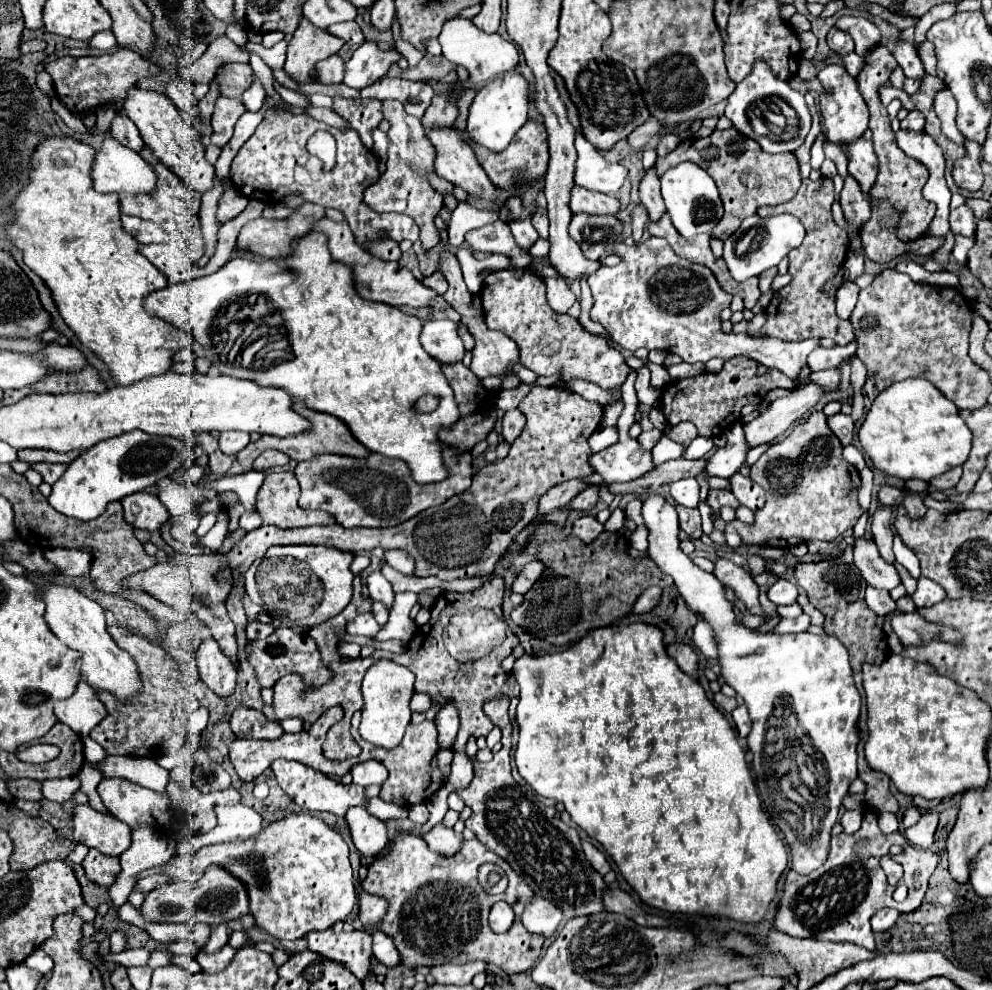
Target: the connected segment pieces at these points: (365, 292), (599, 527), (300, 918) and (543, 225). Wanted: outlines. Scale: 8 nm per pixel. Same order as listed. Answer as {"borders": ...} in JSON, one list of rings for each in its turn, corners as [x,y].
{"borders":[[[[329,221],[325,233],[329,237],[329,251],[331,251],[333,261],[339,261],[339,263],[345,263],[351,267],[355,289],[357,289],[359,297],[363,297],[367,301],[387,303],[393,307],[425,307],[425,305],[431,305],[431,301],[437,297],[437,293],[429,291],[429,287],[423,287],[423,283],[417,281],[411,275],[411,271],[399,267],[399,263],[381,261],[381,259],[373,257],[369,251],[365,251],[363,247],[359,247],[345,221],[343,223]]],[[[583,515],[573,523],[573,533],[583,541],[583,543],[593,543],[597,535],[603,531],[603,523],[597,521],[595,515]]],[[[291,813],[249,839],[207,845],[193,855],[177,855],[165,863],[163,873],[179,881],[197,881],[211,865],[223,867],[245,885],[249,913],[275,939],[297,941],[311,931],[325,931],[345,921],[355,905],[349,847],[335,829],[309,813]]],[[[537,209],[537,213],[533,215],[533,227],[537,229],[539,237],[547,239],[547,229],[549,229],[549,219],[547,219],[547,211],[545,209]]]]}

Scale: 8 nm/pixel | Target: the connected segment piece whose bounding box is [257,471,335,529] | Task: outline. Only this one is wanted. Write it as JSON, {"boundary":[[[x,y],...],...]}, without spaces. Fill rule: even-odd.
{"boundary":[[[291,471],[267,475],[257,495],[257,511],[261,513],[263,525],[293,529],[293,527],[335,523],[335,519],[325,511],[301,509],[297,505],[297,499],[299,499],[299,483]]]}

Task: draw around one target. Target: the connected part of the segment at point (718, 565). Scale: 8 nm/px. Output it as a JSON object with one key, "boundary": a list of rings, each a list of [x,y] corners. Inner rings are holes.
{"boundary":[[[717,559],[715,561],[715,569],[713,569],[713,575],[725,585],[725,587],[729,587],[729,589],[733,589],[733,593],[735,593],[735,597],[751,611],[751,615],[759,615],[759,617],[765,617],[765,619],[769,619],[767,615],[765,615],[765,611],[761,609],[761,605],[759,605],[759,587],[755,585],[755,581],[751,579],[751,575],[743,569],[743,567],[739,567],[739,565],[735,565],[733,561],[729,561],[729,559]]]}

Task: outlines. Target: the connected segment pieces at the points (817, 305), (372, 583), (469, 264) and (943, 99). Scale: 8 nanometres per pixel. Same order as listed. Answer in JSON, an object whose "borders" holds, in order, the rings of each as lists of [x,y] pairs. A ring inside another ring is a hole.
{"borders":[[[[825,177],[819,181],[803,179],[799,191],[795,193],[795,197],[791,201],[781,203],[781,205],[763,206],[757,212],[763,218],[773,216],[775,213],[797,215],[807,229],[803,245],[793,249],[787,257],[789,259],[789,275],[793,277],[793,281],[787,287],[779,289],[771,301],[771,305],[767,307],[769,319],[761,329],[767,337],[777,337],[783,341],[831,337],[831,339],[835,339],[837,345],[847,345],[853,341],[853,329],[849,327],[849,321],[843,321],[837,317],[835,299],[829,297],[821,289],[825,285],[825,281],[833,279],[839,273],[841,263],[847,255],[847,247],[849,247],[847,233],[841,227],[837,227],[831,217],[833,199],[835,197],[833,197],[833,181],[831,179],[825,179]],[[773,307],[777,309],[775,315],[773,315]]],[[[379,571],[367,575],[367,585],[369,585],[371,599],[381,601],[381,603],[385,603],[385,605],[391,609],[395,593],[393,593],[393,589],[391,589],[391,583],[389,583],[389,581],[379,573]]],[[[459,249],[457,251],[457,261],[461,265],[461,271],[463,271],[463,279],[467,283],[467,289],[471,295],[477,295],[481,291],[481,279],[479,279],[479,273],[483,271],[481,269],[481,261],[477,261],[473,257],[473,253],[467,253],[465,249]]],[[[941,91],[939,95],[935,95],[935,113],[941,119],[941,129],[945,131],[945,135],[949,139],[953,139],[955,143],[963,145],[963,135],[955,125],[955,113],[957,113],[957,101],[951,95],[951,91]]]]}

